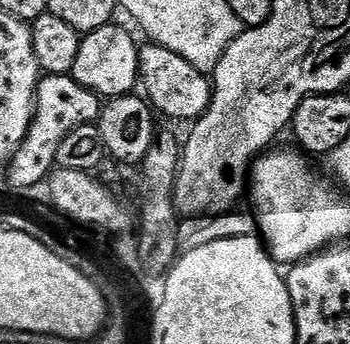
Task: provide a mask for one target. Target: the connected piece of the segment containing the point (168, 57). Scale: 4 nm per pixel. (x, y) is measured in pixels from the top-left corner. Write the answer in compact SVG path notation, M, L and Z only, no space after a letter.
M153 44L140 46L139 85L142 87L143 97L154 107L155 113L160 116L165 114L168 118L201 118L212 103L212 83L209 75L194 68L194 64L190 64L177 53Z

